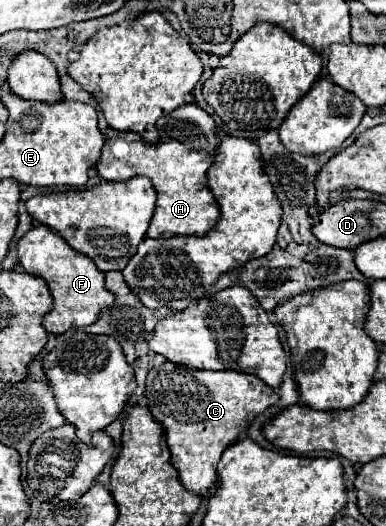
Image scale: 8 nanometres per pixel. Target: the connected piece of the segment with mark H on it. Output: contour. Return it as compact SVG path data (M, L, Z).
M184 104L158 120L160 142L148 146L138 134L120 134L108 138L98 162L98 174L110 182L126 182L132 176L146 176L158 192L154 218L148 226L150 238L172 238L180 234L204 236L220 220L220 210L206 184L206 172L214 162L222 134L214 118L198 104Z

